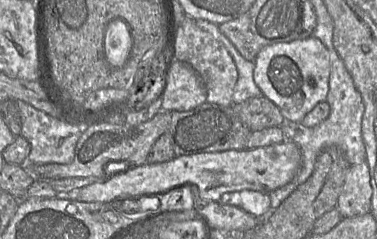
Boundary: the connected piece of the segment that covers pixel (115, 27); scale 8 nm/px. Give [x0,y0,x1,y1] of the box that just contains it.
[103,18,131,66]

